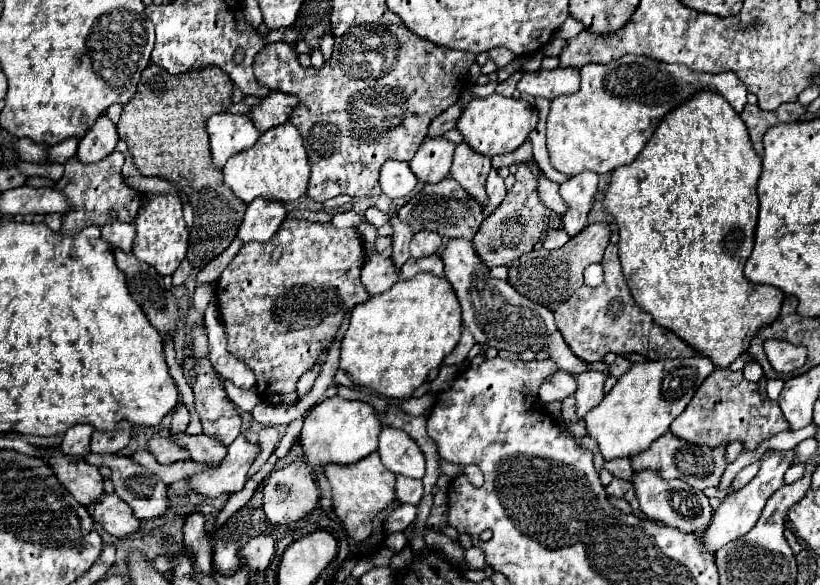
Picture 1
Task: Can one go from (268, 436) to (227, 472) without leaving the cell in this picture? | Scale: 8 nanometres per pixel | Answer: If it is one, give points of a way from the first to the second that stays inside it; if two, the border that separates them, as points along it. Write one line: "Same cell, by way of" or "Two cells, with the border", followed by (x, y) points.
Two cells, with the border (248, 480), (248, 471), (252, 466), (253, 462), (255, 461), (255, 459), (260, 454), (260, 446), (258, 444)

